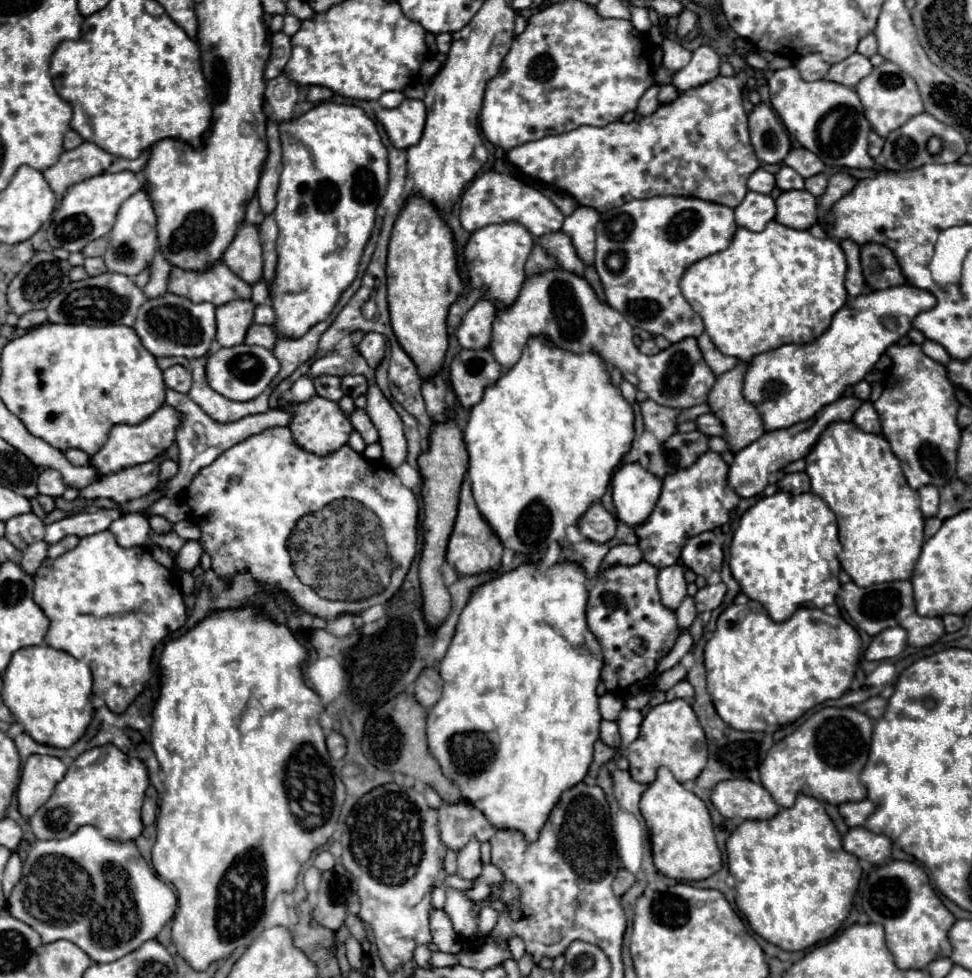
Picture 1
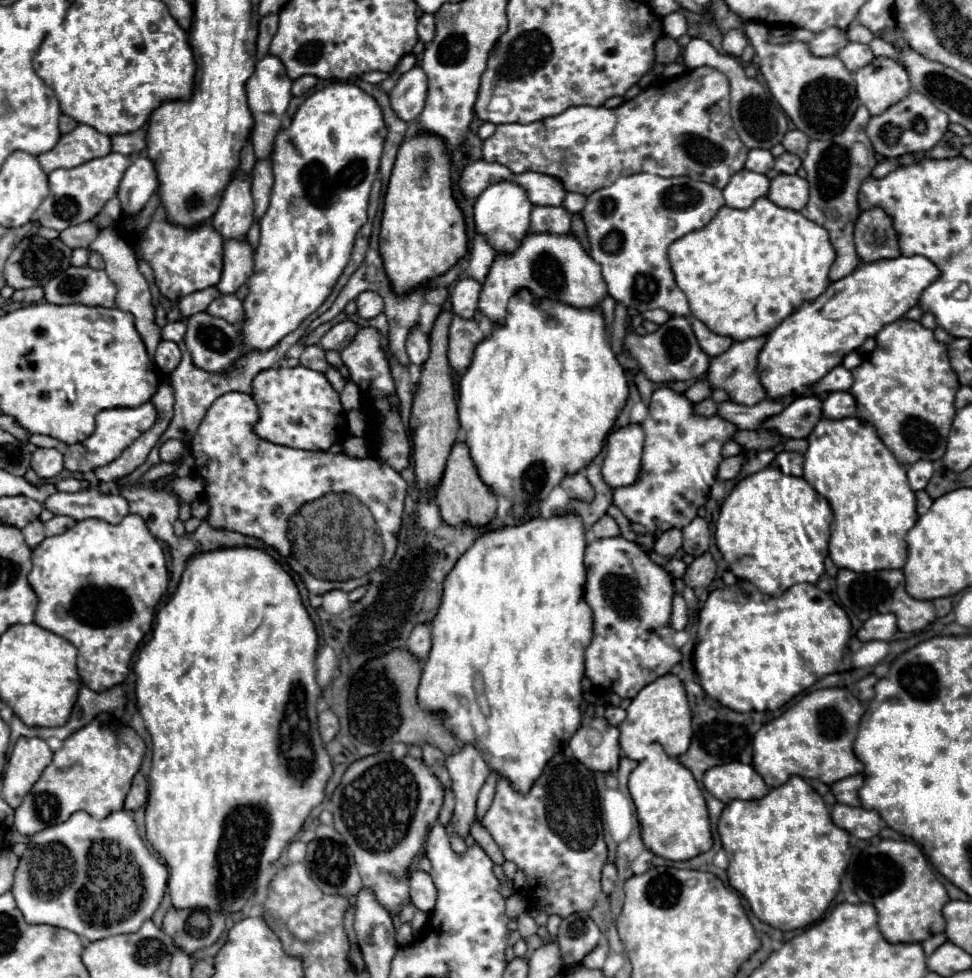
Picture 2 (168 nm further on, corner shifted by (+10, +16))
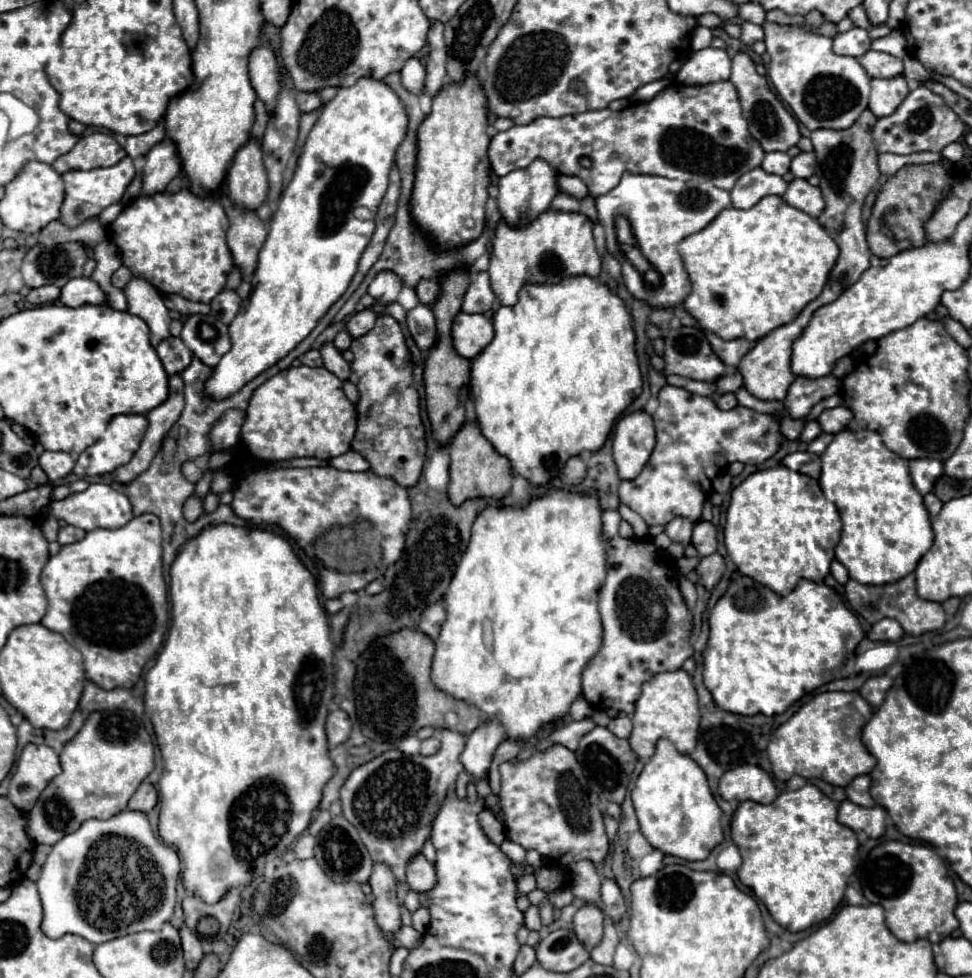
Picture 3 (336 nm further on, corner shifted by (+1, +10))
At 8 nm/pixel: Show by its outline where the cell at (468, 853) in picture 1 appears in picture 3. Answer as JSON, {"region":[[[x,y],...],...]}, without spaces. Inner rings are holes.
{"region":[[[498,720],[484,722],[466,738],[466,746],[460,754],[460,762],[464,770],[470,774],[474,784],[488,780],[492,754],[502,740],[504,740],[504,734],[502,734],[502,726]]]}

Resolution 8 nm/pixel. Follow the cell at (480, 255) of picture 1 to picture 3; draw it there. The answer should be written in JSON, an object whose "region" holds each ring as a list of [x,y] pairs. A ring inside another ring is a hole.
{"region":[[[534,160],[528,168],[514,170],[508,176],[500,178],[496,200],[498,200],[498,212],[500,212],[502,222],[506,222],[512,228],[518,228],[532,222],[540,214],[544,214],[552,198],[558,194],[556,180],[558,180],[558,172],[552,170],[544,160]]]}

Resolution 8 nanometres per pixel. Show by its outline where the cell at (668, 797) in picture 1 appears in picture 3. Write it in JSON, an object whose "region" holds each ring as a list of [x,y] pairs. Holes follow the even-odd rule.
{"region":[[[660,740],[656,754],[646,762],[632,790],[632,802],[646,840],[660,852],[682,860],[706,860],[722,842],[722,810],[718,808],[706,774],[686,754],[680,754],[670,740]]]}

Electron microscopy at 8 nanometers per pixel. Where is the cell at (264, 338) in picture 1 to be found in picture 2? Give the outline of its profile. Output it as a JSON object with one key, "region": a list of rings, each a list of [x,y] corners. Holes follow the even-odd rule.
{"region":[[[225,294],[225,296],[215,298],[215,300],[209,304],[207,312],[209,312],[211,316],[229,320],[229,324],[239,326],[241,320],[243,320],[243,302],[241,302],[235,294]]]}

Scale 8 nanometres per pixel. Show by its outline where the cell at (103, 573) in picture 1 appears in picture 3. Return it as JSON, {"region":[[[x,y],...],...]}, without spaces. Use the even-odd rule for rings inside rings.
{"region":[[[154,514],[132,518],[126,526],[116,530],[96,528],[86,532],[82,542],[62,546],[58,554],[46,562],[40,582],[48,598],[48,612],[42,624],[62,634],[84,656],[86,678],[104,690],[116,686],[130,688],[144,664],[156,654],[168,626],[168,588],[162,570],[162,530]]]}

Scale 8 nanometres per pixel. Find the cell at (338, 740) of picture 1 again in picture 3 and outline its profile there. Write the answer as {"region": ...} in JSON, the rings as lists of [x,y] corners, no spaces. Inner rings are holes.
{"region":[[[334,710],[328,714],[326,736],[328,736],[330,746],[338,746],[338,744],[346,742],[350,736],[350,730],[352,730],[352,724],[350,724],[350,718],[344,710]]]}

